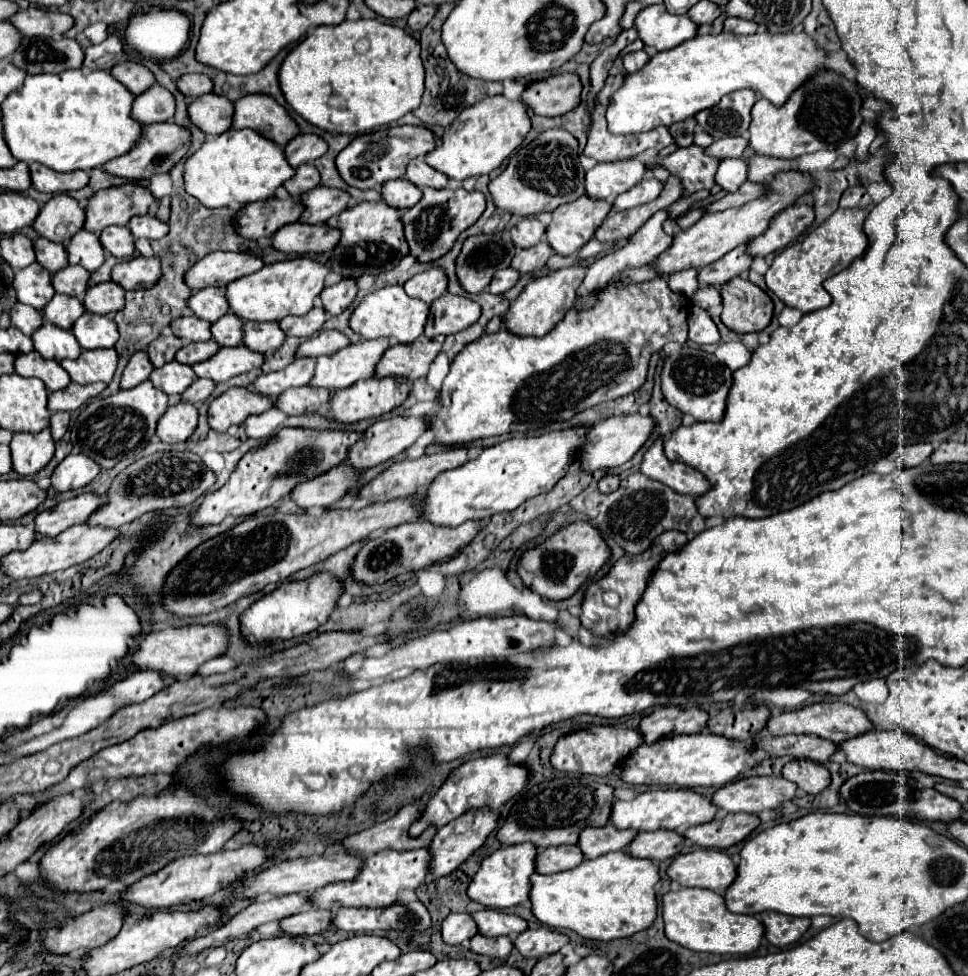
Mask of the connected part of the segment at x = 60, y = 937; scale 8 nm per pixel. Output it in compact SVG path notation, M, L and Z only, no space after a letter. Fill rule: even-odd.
M103 904L81 916L71 924L61 926L57 932L47 934L41 942L41 948L55 956L70 955L79 948L97 948L107 944L117 936L123 924L123 906L121 904Z

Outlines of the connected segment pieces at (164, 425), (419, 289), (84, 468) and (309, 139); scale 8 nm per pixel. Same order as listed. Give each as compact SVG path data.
M173 404L157 420L157 436L161 442L185 442L197 428L197 408L193 404Z
M429 268L421 274L415 274L411 280L403 284L407 296L419 298L425 304L431 304L447 290L447 276L441 268Z
M69 454L61 464L57 464L57 468L51 474L51 486L57 492L67 492L67 490L77 490L87 486L97 474L99 474L99 466L83 456L83 454Z
M299 134L285 146L283 152L291 168L297 168L301 164L321 158L327 152L327 144L315 134Z

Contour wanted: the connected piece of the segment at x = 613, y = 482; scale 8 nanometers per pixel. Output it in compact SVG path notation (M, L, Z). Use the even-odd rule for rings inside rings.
M607 474L599 480L599 492L607 494L607 492L613 492L615 488L619 488L619 476L613 476L613 474Z

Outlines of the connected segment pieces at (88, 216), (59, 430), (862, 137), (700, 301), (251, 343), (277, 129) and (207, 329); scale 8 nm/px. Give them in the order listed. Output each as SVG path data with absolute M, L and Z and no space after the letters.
M123 184L97 192L85 208L85 230L101 234L107 226L125 226L131 216L147 214L155 196L139 184Z
M55 412L51 416L49 428L51 428L51 436L53 436L55 442L59 442L63 438L63 434L67 432L67 426L69 426L69 414L67 412L65 414L63 412Z
M865 120L865 122L861 124L861 132L855 136L855 142L857 142L855 158L857 158L857 160L867 158L867 154L869 154L869 146L871 146L871 142L875 140L875 136L877 136L875 120Z
M703 286L703 288L699 288L695 292L691 302L695 306L703 308L703 310L711 310L711 308L719 308L721 306L721 296L719 296L719 292L713 286Z
M243 324L241 344L253 352L275 352L283 344L285 336L279 332L279 324Z
M243 96L233 106L235 114L231 128L251 128L281 148L297 134L297 124L293 118L271 96Z
M181 316L171 322L171 330L183 342L203 342L211 340L211 324L199 320L197 316Z

